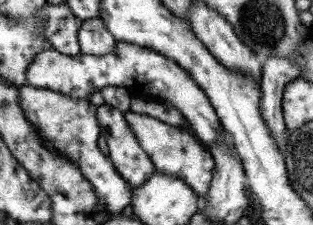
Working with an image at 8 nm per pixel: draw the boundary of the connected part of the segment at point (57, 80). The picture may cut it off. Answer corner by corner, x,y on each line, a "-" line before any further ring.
116,42
115,47
108,54
102,56
92,56
78,53
74,56
66,56
60,54
56,50
48,47
38,52
32,57
32,62
26,67
25,72
26,84
38,89
52,90
60,94
64,94
70,98
86,101
93,92
99,92
107,86
123,87
131,92
133,97
144,99
152,102
169,102
176,110
184,116
186,122
185,129
191,132
204,146
212,146
217,144
219,138
220,124
215,110
209,103
204,91
192,80
192,77
186,70
180,68
176,62
169,58
163,57
161,54
155,53
150,49
136,46
135,44
126,42

